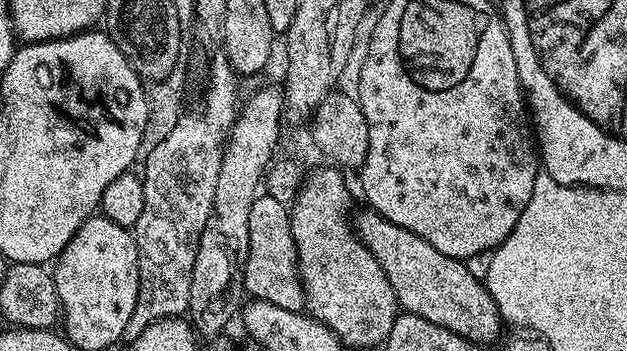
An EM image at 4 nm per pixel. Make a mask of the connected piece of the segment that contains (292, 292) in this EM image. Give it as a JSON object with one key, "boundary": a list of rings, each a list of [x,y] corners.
{"boundary":[[[266,194],[257,195],[256,201],[250,206],[250,250],[244,267],[244,291],[251,299],[274,302],[274,306],[282,306],[282,310],[304,312],[306,308],[300,267],[296,265],[296,247],[289,205],[277,202]]]}

